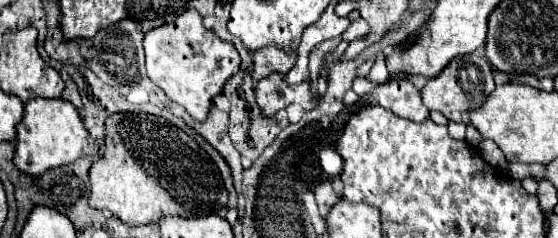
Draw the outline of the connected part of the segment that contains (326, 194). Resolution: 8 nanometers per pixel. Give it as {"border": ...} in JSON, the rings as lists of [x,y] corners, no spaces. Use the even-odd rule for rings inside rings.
{"border":[[[329,179],[317,183],[317,187],[315,187],[315,199],[317,199],[317,205],[319,205],[321,217],[327,217],[333,205],[339,201],[339,195],[333,191]]]}

